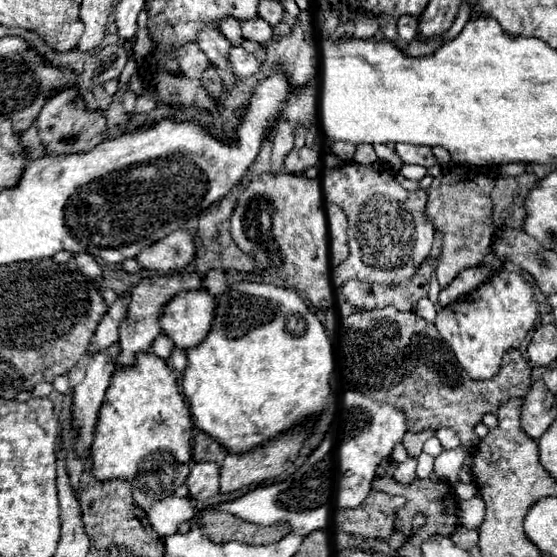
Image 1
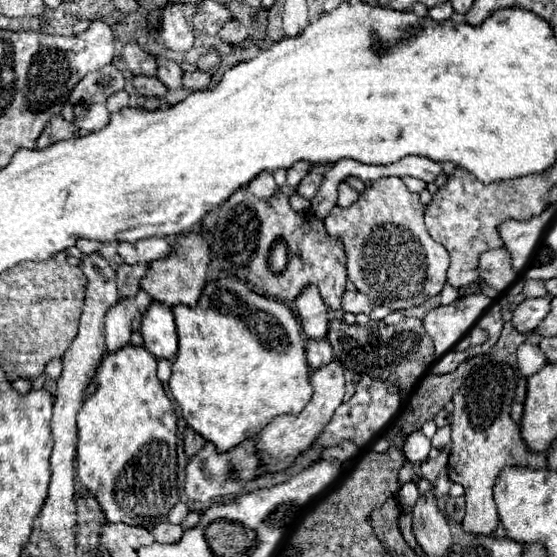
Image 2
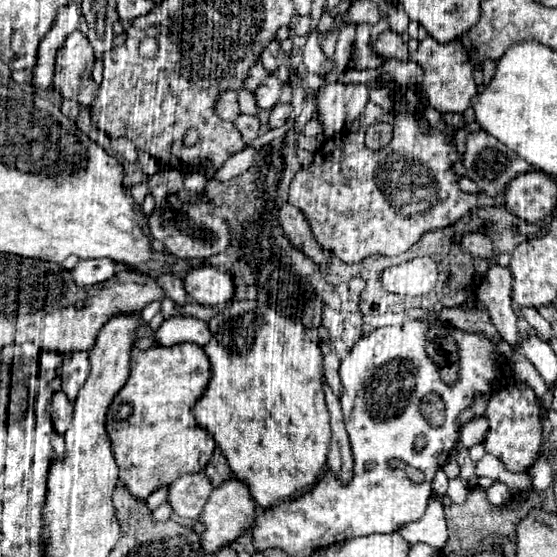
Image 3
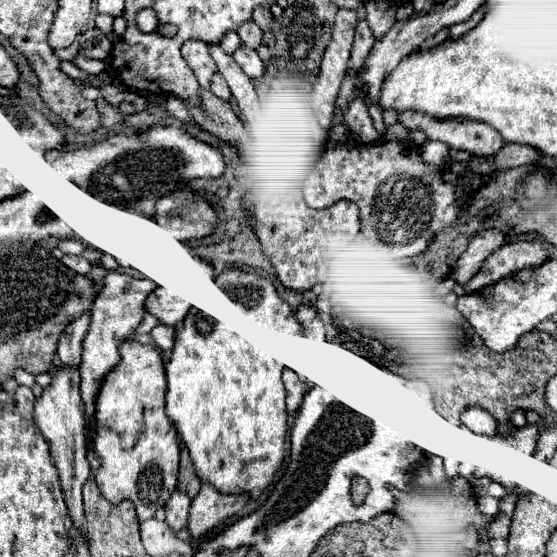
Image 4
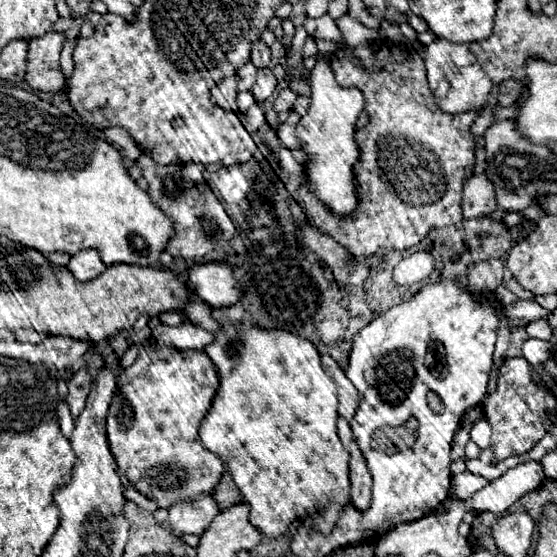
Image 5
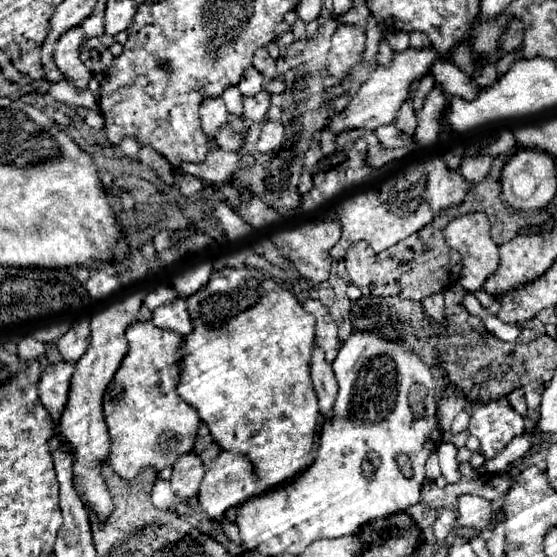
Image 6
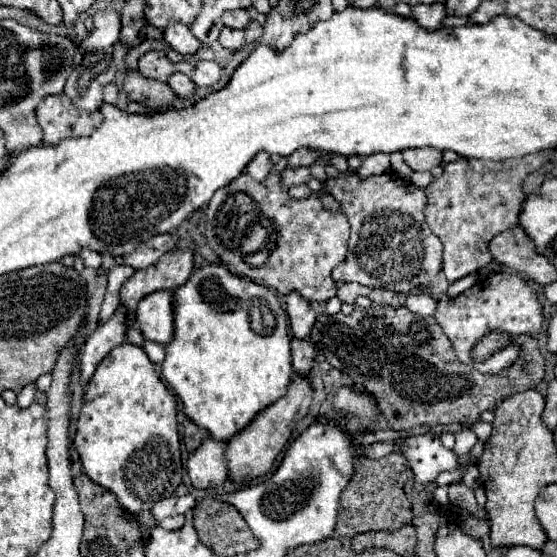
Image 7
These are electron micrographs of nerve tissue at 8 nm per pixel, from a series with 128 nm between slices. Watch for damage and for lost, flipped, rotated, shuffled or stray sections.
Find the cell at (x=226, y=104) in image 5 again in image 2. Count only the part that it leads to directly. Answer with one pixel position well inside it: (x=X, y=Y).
(x=142, y=65)

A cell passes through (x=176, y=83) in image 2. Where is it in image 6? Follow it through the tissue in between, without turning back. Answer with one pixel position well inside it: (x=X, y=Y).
(x=228, y=139)

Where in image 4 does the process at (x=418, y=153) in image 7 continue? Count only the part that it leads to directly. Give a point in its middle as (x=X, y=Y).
(x=477, y=137)

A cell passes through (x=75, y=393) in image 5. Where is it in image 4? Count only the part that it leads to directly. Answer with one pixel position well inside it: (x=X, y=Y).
(x=69, y=352)

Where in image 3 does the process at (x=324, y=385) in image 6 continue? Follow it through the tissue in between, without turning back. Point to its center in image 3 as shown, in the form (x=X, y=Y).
(x=340, y=461)

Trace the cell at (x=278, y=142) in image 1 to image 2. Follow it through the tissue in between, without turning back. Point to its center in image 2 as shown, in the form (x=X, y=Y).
(x=266, y=187)

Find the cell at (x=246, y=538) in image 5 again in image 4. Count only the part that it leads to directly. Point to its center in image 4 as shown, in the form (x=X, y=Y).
(x=208, y=510)

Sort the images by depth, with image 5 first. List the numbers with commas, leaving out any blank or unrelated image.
5, 3, 6, 4, 1, 7, 2

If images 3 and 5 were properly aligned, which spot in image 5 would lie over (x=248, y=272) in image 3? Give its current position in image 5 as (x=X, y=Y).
(x=242, y=275)

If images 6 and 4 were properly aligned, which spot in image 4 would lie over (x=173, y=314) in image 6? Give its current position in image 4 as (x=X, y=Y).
(x=170, y=332)

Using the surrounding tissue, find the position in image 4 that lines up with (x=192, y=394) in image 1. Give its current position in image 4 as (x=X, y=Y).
(x=169, y=380)

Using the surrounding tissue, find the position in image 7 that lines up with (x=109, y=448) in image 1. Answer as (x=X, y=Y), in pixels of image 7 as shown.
(x=104, y=443)

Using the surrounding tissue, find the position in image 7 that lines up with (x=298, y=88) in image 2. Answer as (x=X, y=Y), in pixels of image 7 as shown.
(x=288, y=84)

